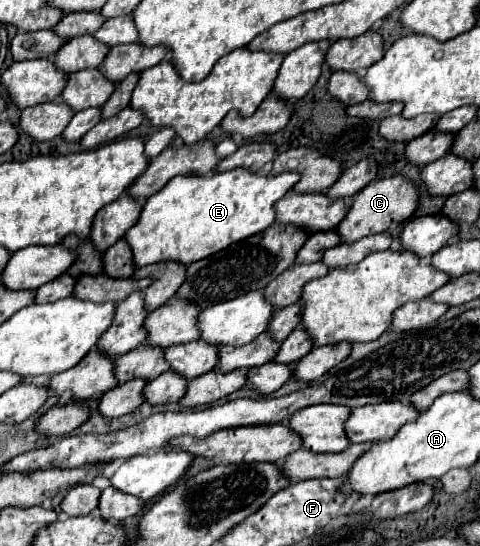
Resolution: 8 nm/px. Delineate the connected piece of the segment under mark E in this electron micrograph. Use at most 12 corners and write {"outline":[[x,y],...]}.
{"outline":[[296,173],[174,177],[124,235],[190,265],[274,223]]}

